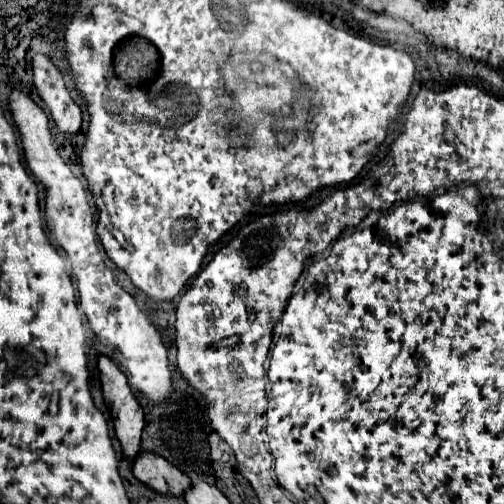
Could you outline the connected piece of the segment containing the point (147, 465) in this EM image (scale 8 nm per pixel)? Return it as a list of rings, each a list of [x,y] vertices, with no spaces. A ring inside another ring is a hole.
[[[142,451],[134,457],[134,477],[160,493],[172,495],[182,495],[190,485],[190,479],[180,469],[152,451]]]

